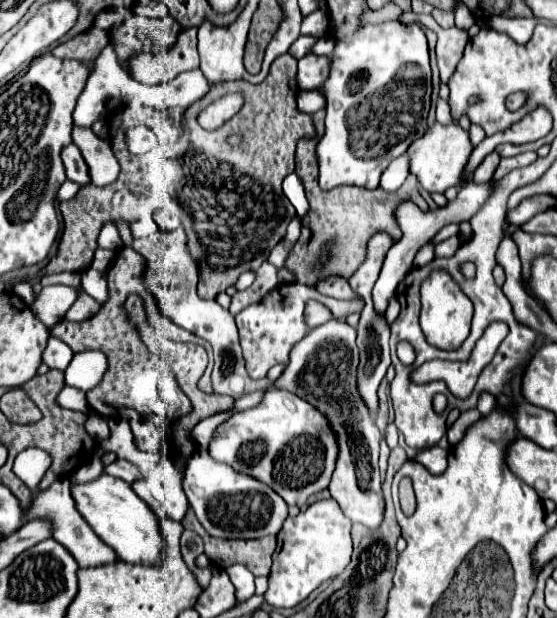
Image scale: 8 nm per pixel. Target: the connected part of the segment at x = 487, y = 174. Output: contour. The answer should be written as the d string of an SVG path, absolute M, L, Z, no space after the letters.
M490 153L490 155L478 165L478 169L474 171L472 183L488 183L488 181L492 181L494 171L496 171L496 167L498 167L498 161L500 161L498 153Z

